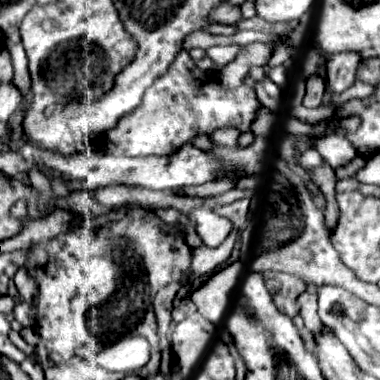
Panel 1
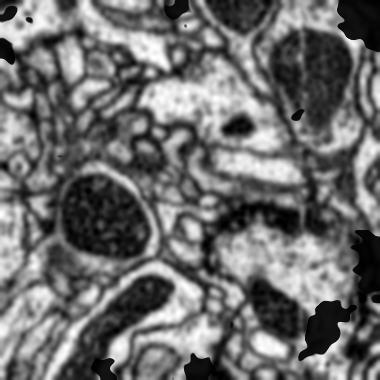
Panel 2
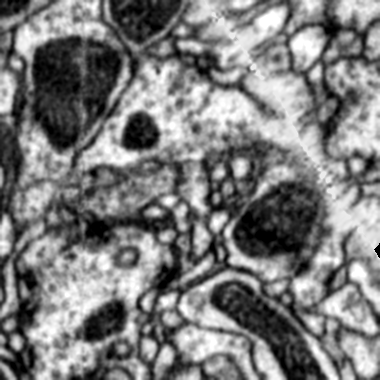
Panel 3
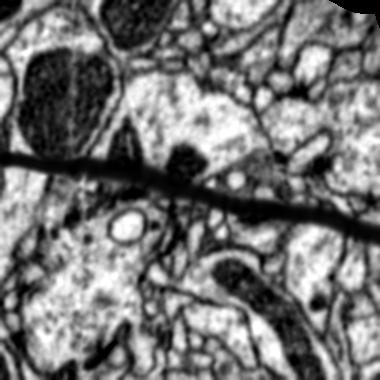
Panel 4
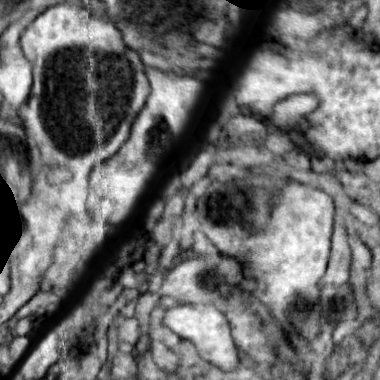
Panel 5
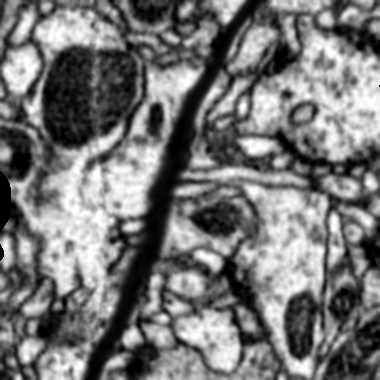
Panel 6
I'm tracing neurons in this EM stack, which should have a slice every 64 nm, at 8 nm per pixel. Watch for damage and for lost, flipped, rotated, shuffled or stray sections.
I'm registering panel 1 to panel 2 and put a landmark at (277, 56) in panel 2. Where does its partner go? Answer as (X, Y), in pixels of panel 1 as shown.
(112, 60)

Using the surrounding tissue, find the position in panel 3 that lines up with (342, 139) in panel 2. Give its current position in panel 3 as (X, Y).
(42, 145)

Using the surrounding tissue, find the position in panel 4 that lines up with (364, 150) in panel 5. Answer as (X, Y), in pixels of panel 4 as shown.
(369, 189)

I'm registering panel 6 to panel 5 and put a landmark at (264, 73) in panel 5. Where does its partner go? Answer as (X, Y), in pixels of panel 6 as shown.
(279, 92)

